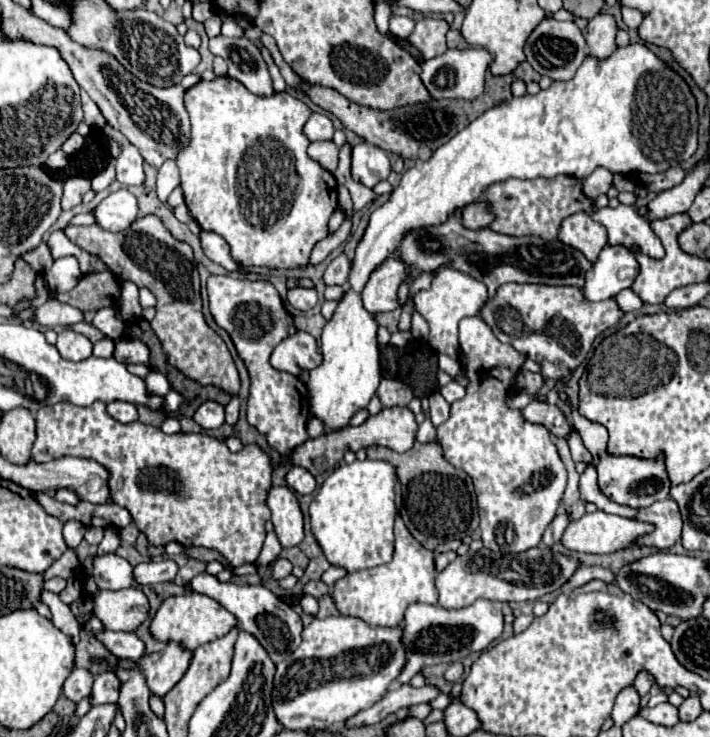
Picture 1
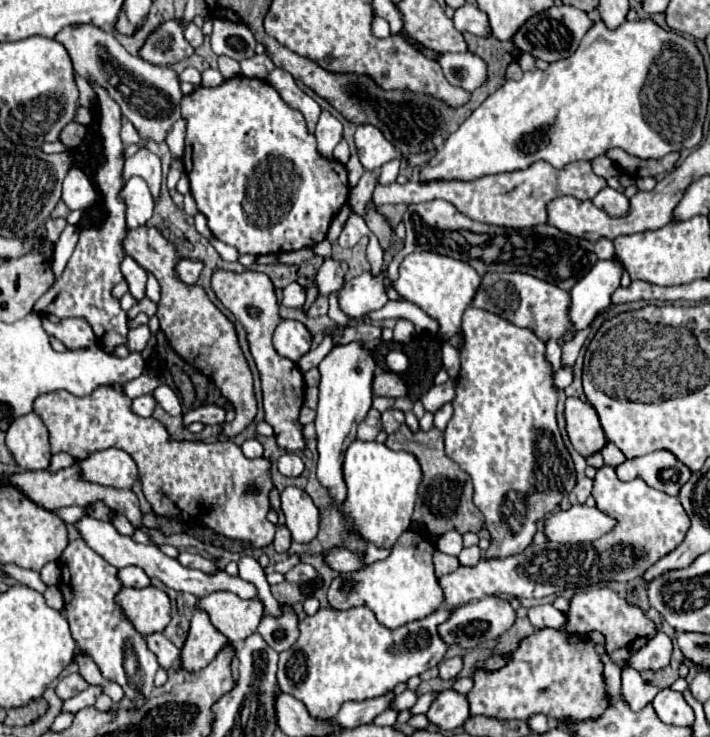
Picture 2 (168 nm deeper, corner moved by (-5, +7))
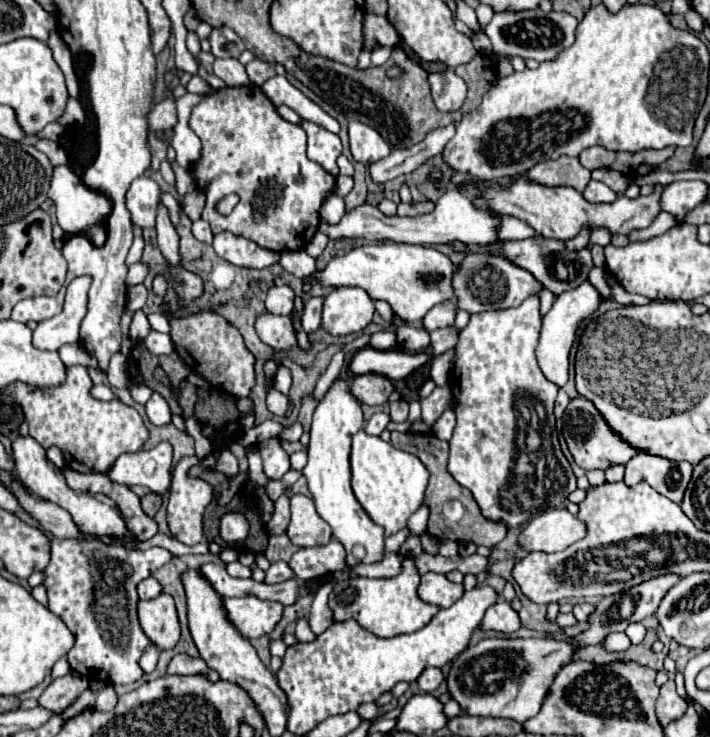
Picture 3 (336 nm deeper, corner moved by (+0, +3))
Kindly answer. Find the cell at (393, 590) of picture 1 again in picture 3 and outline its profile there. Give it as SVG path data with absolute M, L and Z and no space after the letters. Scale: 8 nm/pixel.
M410 557L402 561L400 573L390 579L364 579L364 577L350 577L338 581L328 597L328 607L334 613L334 621L356 619L364 629L372 631L378 637L396 637L402 633L412 633L422 629L436 613L438 605L426 603L418 597L420 573L416 573L416 565Z

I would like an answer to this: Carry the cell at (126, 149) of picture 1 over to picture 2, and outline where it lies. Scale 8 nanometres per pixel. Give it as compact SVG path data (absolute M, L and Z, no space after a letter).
M141 149L133 157L129 157L125 161L123 175L125 175L125 179L129 179L133 175L143 177L147 181L149 189L151 189L153 199L159 201L159 191L161 191L161 161L149 149Z

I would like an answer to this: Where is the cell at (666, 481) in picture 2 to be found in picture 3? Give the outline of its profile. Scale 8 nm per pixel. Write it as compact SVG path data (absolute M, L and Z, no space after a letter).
M638 453L626 465L624 483L636 485L640 481L646 481L652 489L656 489L670 501L680 503L690 477L692 477L692 465L686 461L676 463L676 461L668 461L664 457Z

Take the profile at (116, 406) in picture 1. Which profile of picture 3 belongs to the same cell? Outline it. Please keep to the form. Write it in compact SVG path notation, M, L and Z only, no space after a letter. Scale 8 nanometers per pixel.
M152 393L150 401L148 401L144 407L146 407L146 415L148 415L150 423L154 423L154 425L170 423L170 415L172 415L172 413L170 413L170 407L168 407L168 403L164 401L162 395Z

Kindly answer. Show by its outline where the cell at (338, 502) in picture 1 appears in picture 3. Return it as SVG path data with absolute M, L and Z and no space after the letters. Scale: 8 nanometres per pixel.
M358 431L352 437L350 469L352 469L352 491L362 509L368 513L368 517L376 525L384 527L386 537L404 529L408 517L422 505L424 491L428 485L428 471L422 465L422 461L406 451L392 447L380 437Z

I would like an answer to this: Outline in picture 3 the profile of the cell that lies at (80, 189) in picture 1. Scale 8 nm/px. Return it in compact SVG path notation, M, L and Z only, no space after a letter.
M66 165L54 167L54 177L52 177L52 185L50 185L48 197L54 201L56 215L58 215L58 223L60 223L60 227L66 233L86 235L96 247L104 245L104 241L106 241L104 217L108 217L108 213L112 211L112 203L108 201L108 197L104 197L102 193L92 193L92 189L88 189L80 181L80 177L76 177L70 171L70 167L66 167Z

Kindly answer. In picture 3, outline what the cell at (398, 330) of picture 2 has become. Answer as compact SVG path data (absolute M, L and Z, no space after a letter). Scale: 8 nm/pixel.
M392 331L374 333L370 339L370 347L374 347L374 349L394 349L396 345L398 345L396 333L392 333Z

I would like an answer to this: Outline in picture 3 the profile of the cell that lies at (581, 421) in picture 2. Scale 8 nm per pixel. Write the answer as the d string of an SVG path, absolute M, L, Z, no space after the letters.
M576 397L570 401L570 405L564 411L564 439L568 443L568 449L574 457L574 461L590 471L590 469L608 469L610 465L626 465L638 451L634 447L630 447L628 443L624 443L616 433L612 433L612 429L606 425L606 421L602 419L602 415L598 413L598 409L584 397Z

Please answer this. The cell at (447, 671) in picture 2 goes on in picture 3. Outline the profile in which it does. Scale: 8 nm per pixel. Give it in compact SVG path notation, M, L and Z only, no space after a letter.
M436 667L424 669L424 673L418 677L418 685L420 685L420 689L426 691L426 693L434 691L442 681L444 681L444 675L442 675L442 671L436 669Z

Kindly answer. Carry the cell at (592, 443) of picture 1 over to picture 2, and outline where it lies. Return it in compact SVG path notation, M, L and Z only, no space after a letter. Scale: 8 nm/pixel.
M609 443L605 449L603 449L603 459L605 459L605 465L609 465L609 467L617 467L617 465L621 465L623 461L625 461L625 455L613 445L613 443Z

